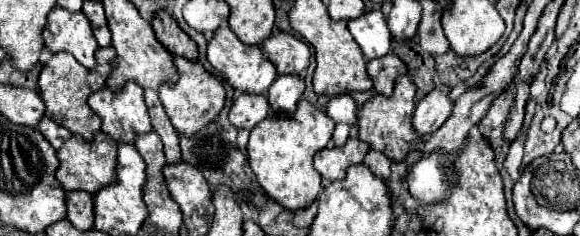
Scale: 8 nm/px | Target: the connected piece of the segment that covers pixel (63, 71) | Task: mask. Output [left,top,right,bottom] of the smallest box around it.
[39,47,117,141]

